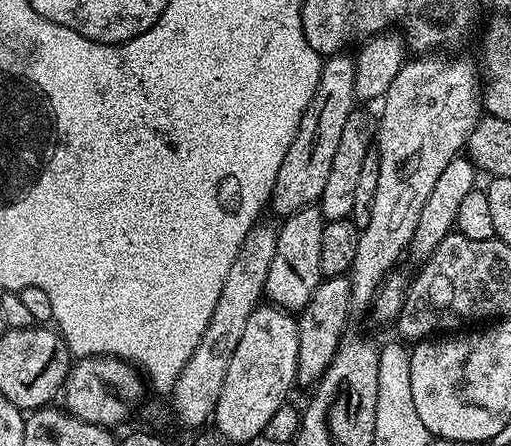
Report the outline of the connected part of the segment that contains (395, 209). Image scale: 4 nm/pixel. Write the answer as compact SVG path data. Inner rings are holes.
M418 55L407 60L400 67L392 87L388 87L386 96L381 98L382 118L376 121L376 152L380 163L380 179L376 179L376 194L372 201L372 213L368 223L359 232L356 256L349 273L352 287L353 310L369 310L374 302L383 279L395 270L402 253L406 253L410 241L415 235L417 220L424 202L436 187L436 179L444 172L444 167L452 163L454 157L465 150L466 141L478 125L484 113L482 104L483 82L480 69L466 57L446 57L450 55Z

